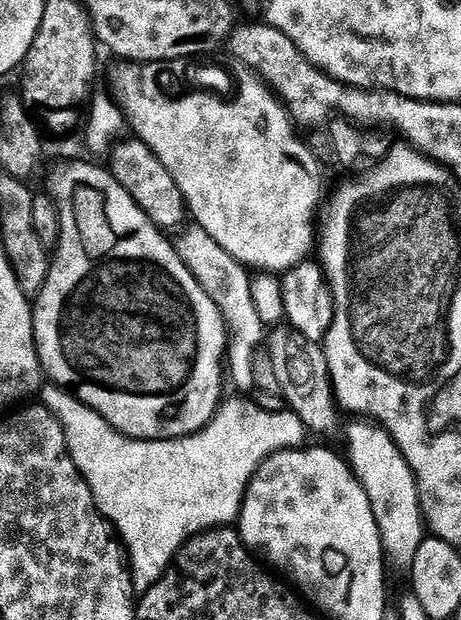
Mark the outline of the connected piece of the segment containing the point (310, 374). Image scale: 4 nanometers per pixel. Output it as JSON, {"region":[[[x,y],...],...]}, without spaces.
{"region":[[[277,326],[268,333],[269,360],[273,363],[273,376],[285,395],[288,411],[305,423],[306,429],[317,436],[329,436],[341,424],[342,409],[333,393],[331,370],[327,370],[327,354],[318,341],[303,338],[299,330]]]}

